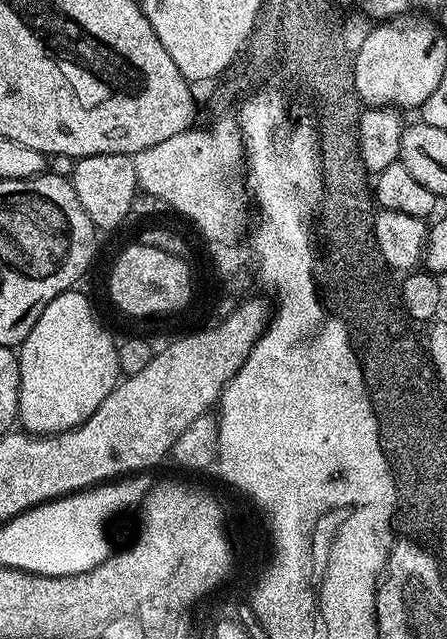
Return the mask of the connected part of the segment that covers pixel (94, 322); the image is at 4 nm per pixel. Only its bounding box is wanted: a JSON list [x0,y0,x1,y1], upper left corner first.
[17,290,120,436]

